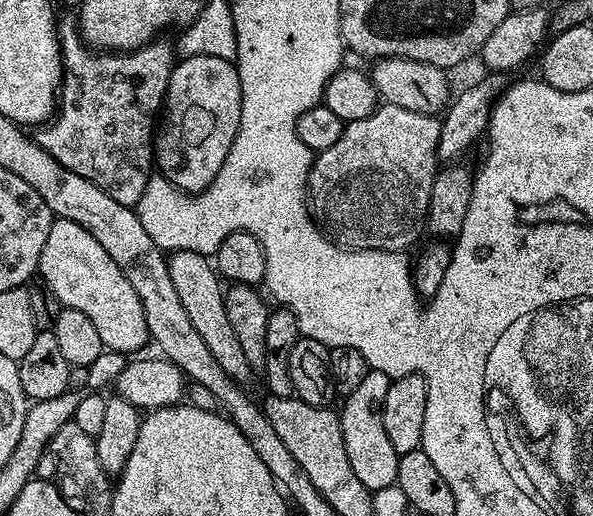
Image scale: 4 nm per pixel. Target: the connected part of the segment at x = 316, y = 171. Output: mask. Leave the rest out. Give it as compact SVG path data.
M379 105L364 120L352 120L343 125L340 132L340 140L332 144L332 148L324 148L317 151L313 164L310 166L310 180L308 183L308 202L312 207L312 217L319 227L339 246L347 250L396 250L405 251L405 246L410 246L418 238L418 233L423 233L426 224L428 204L432 200L432 180L436 180L440 169L437 145L440 142L442 123L435 115L421 114L420 112L408 112L408 108L396 108L395 106Z

